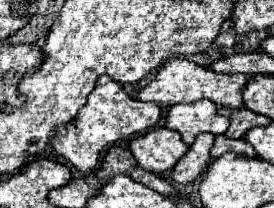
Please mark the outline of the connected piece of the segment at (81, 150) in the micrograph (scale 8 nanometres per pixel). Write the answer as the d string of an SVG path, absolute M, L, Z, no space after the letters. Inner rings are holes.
M100 76L84 108L78 112L78 116L70 124L64 124L52 134L50 144L56 150L56 154L66 158L76 170L90 174L98 164L100 152L104 152L110 144L114 144L120 138L130 138L134 134L142 134L148 128L156 126L160 120L160 114L162 112L158 104L134 100L110 76Z

